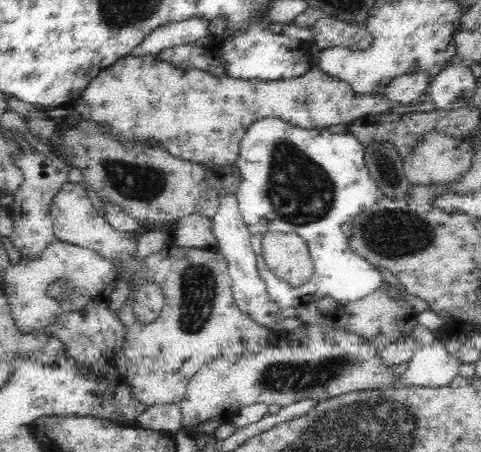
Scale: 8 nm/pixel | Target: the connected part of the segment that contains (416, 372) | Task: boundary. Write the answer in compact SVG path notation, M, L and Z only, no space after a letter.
M441 342L421 346L407 363L408 369L397 378L400 385L440 388L460 375L460 361Z

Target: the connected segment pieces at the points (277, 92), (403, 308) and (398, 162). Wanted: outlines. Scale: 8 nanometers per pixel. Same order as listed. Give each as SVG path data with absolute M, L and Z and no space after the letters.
M312 47L312 68L299 77L279 81L258 81L234 79L224 74L210 75L202 69L181 69L154 55L128 56L116 60L98 73L84 89L80 98L73 103L82 120L95 120L117 140L146 142L148 138L162 144L172 156L188 162L211 163L226 167L235 164L239 155L239 144L248 127L262 117L278 117L303 129L324 129L332 124L350 124L353 120L368 115L392 112L404 104L388 99L386 93L362 92L357 94L348 83L332 77L316 66L319 49Z
M383 281L382 286L376 288L374 292L370 292L368 296L354 300L354 302L347 302L344 305L338 304L330 313L322 314L322 317L331 321L332 326L337 329L342 328L347 332L356 333L362 338L373 340L374 337L382 334L386 337L387 342L394 342L412 333L412 330L419 324L418 315L418 310L408 304L408 300L398 289Z
M374 141L365 148L365 165L384 197L406 200L410 196L410 184L406 179L403 159L390 142Z

